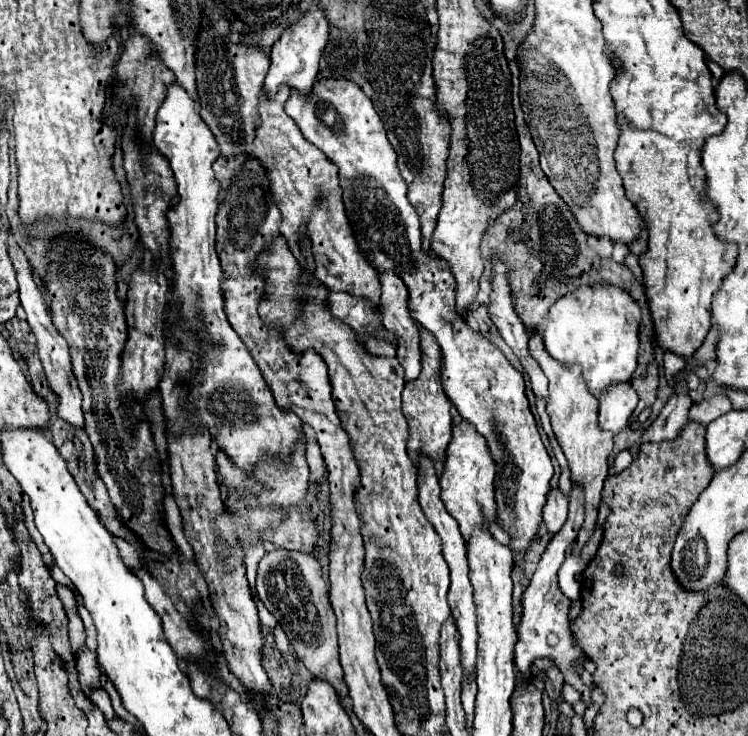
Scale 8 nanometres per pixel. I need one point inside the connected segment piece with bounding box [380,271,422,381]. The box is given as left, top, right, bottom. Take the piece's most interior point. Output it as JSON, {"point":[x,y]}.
{"point":[397,318]}

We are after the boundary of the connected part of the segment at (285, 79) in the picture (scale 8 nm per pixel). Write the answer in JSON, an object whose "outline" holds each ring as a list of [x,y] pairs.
{"outline":[[[318,5],[312,11],[308,11],[304,15],[304,19],[300,19],[288,31],[284,31],[280,41],[272,47],[272,53],[270,53],[272,65],[270,65],[270,71],[264,81],[264,93],[268,97],[274,97],[280,85],[288,85],[290,89],[298,91],[300,95],[310,97],[310,91],[318,77],[318,61],[320,61],[320,55],[322,55],[326,43],[328,43],[328,21],[322,15],[322,9]]]}

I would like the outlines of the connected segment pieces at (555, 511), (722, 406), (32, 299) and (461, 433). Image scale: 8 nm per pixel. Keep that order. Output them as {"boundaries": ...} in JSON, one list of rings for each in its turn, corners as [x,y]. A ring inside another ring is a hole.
{"boundaries":[[[[558,489],[550,491],[544,511],[542,511],[542,519],[546,523],[550,537],[554,537],[564,527],[566,517],[568,517],[568,497],[564,497]]],[[[714,395],[710,399],[704,399],[700,403],[694,403],[692,409],[690,409],[690,419],[706,427],[708,423],[712,423],[714,419],[718,419],[720,415],[728,413],[730,409],[732,409],[732,403],[730,403],[728,397]]],[[[8,239],[8,249],[10,249],[10,259],[12,259],[12,265],[16,269],[16,275],[18,275],[18,285],[20,285],[20,303],[26,311],[26,321],[30,325],[30,331],[34,333],[36,337],[36,345],[38,345],[38,353],[40,353],[40,359],[42,359],[42,365],[44,365],[44,371],[46,371],[46,377],[48,377],[48,383],[52,387],[52,391],[58,395],[58,415],[62,419],[66,419],[70,425],[76,425],[76,427],[82,427],[84,425],[84,417],[82,417],[82,393],[80,393],[80,387],[76,383],[76,377],[72,373],[72,361],[70,361],[70,349],[68,349],[68,343],[64,341],[64,337],[60,337],[58,329],[52,325],[52,319],[50,319],[50,313],[48,313],[48,307],[44,305],[42,301],[42,293],[40,293],[40,287],[32,275],[32,267],[28,265],[26,261],[26,255],[24,251],[20,249],[20,245],[12,239]]],[[[470,423],[454,425],[454,437],[446,453],[448,455],[444,463],[444,473],[440,477],[442,501],[448,513],[460,523],[460,531],[468,541],[468,537],[472,537],[470,533],[474,533],[476,529],[488,531],[488,525],[496,521],[496,501],[494,501],[494,469],[496,467],[484,437],[478,435]]]]}

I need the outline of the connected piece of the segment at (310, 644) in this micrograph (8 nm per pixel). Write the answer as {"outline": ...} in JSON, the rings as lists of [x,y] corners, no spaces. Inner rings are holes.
{"outline":[[[290,549],[268,551],[258,565],[256,589],[266,609],[276,617],[278,625],[284,627],[290,645],[300,663],[318,679],[326,679],[340,695],[346,695],[342,681],[342,667],[338,663],[338,641],[336,641],[336,617],[328,601],[328,589],[320,575],[320,565],[314,555],[306,555]]]}

